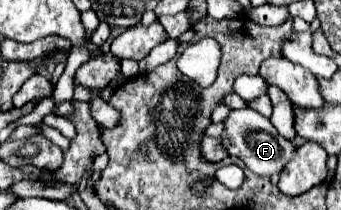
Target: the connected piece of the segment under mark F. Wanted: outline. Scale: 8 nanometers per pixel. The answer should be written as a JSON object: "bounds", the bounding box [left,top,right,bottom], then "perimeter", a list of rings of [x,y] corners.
{"bounds":[218,108,296,176],"perimeter":[[[252,108],[232,110],[228,114],[228,118],[222,120],[222,124],[224,124],[224,132],[218,136],[218,140],[224,146],[224,150],[228,152],[228,156],[240,158],[246,164],[246,168],[256,172],[256,174],[262,174],[262,176],[280,174],[296,152],[292,142],[282,138],[278,134],[278,130],[274,130],[272,122],[268,118],[264,118],[262,114],[258,114],[256,110],[252,110]]]}

